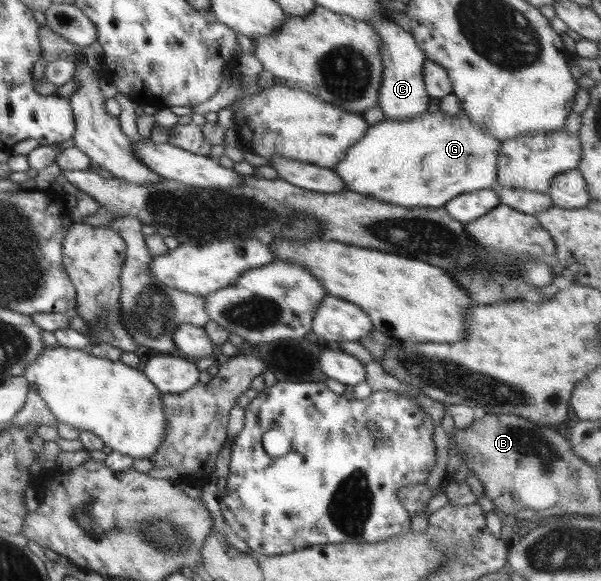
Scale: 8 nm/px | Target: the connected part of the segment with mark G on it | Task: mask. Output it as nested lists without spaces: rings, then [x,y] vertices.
[[[443,111],[424,112],[404,120],[384,119],[371,125],[367,132],[350,146],[345,156],[333,167],[348,190],[404,207],[439,208],[461,193],[492,188],[497,181],[497,159],[501,141],[480,129],[464,113],[451,116]]]

